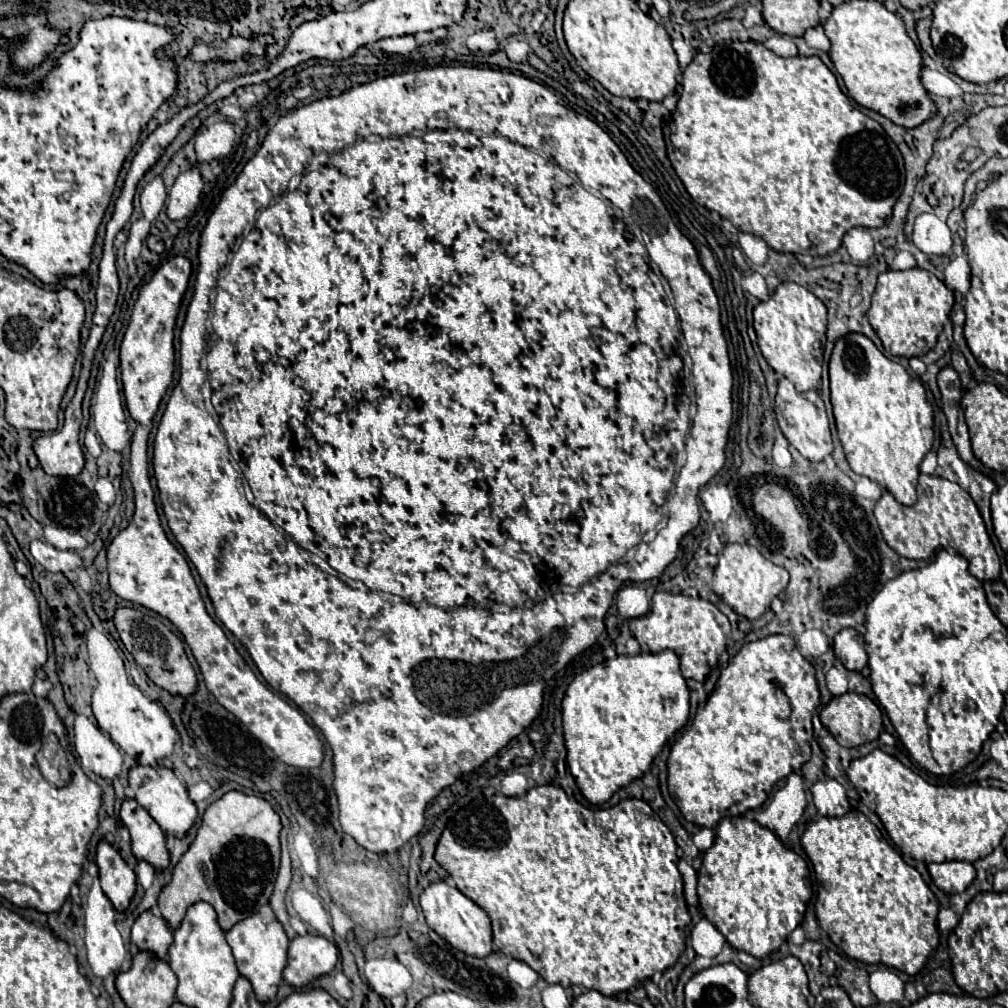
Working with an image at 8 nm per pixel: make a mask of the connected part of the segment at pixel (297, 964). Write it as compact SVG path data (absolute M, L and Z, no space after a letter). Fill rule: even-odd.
M297 936L289 944L289 964L283 980L293 988L303 988L309 982L327 976L337 964L337 948L323 936Z

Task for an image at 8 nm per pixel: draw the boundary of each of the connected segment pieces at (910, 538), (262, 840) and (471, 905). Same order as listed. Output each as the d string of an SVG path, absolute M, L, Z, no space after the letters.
M919 476L919 500L913 506L903 506L891 492L885 492L875 504L875 518L885 542L903 558L927 560L939 548L951 548L969 562L969 572L977 580L999 578L999 558L985 530L985 522L971 496L955 482L939 476Z
M227 792L217 802L213 802L207 812L203 814L201 828L197 832L197 838L189 846L189 850L181 856L179 864L173 870L173 880L169 886L165 886L159 894L159 912L163 920L175 930L181 920L185 918L185 912L195 902L207 902L217 912L217 922L223 932L233 928L233 924L253 916L269 902L269 896L273 892L273 884L279 870L279 814L273 810L273 806L257 796L247 796L243 792Z
M433 882L421 894L421 908L427 918L427 924L445 938L453 948L469 954L469 956L489 956L491 948L491 920L473 900L461 894L457 888L449 886L447 882Z

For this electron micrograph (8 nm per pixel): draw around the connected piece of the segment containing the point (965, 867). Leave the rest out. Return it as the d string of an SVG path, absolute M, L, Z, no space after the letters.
M941 862L927 866L933 884L945 894L963 892L975 880L975 868L969 862Z

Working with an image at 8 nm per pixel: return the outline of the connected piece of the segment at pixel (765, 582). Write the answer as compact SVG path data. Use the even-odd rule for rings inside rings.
M725 544L725 548L717 554L717 566L713 576L713 592L725 600L737 614L747 620L759 618L771 604L771 600L785 590L789 582L789 574L785 568L769 562L763 554L749 544Z

